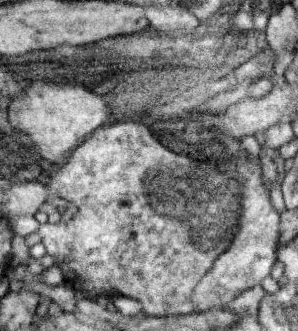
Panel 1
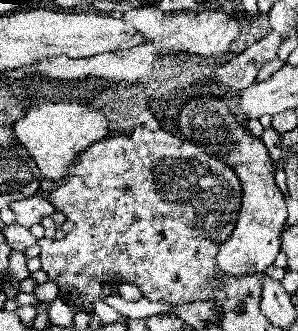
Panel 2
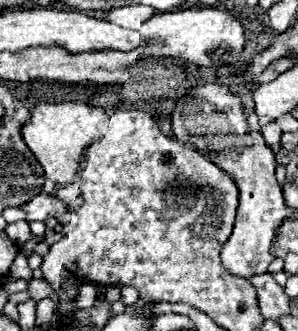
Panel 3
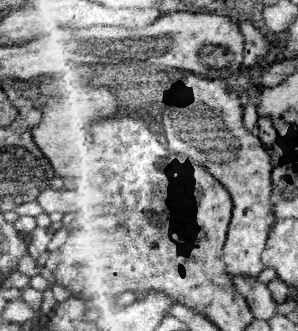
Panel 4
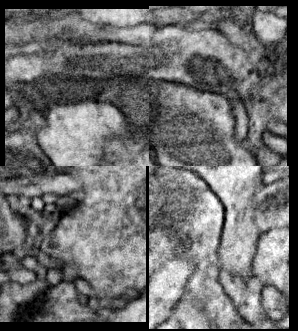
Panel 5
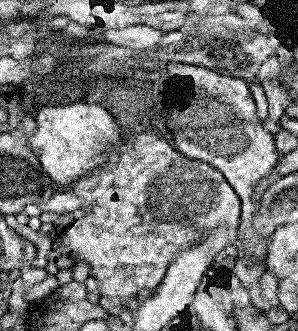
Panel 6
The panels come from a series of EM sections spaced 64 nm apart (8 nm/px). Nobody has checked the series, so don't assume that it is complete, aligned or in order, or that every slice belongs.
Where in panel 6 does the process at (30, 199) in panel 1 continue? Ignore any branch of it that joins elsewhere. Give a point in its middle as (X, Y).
(66, 202)

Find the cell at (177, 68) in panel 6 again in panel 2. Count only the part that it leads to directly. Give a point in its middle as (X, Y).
(255, 245)

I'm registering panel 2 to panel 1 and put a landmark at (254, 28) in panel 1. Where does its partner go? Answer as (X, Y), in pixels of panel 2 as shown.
(258, 14)

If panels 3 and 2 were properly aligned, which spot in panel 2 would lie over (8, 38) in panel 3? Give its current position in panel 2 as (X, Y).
(7, 39)

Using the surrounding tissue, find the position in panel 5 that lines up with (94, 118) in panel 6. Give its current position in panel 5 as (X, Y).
(105, 117)

